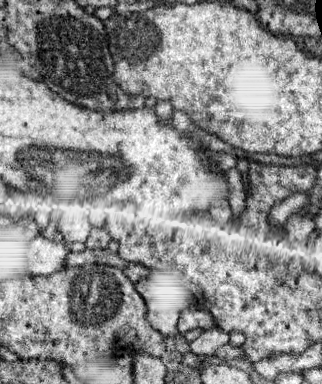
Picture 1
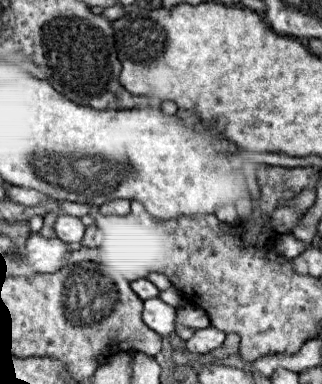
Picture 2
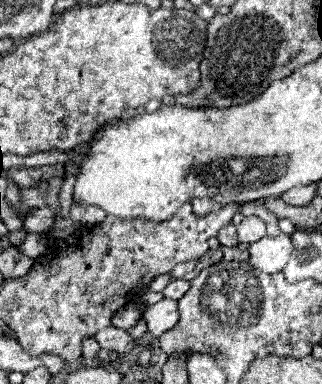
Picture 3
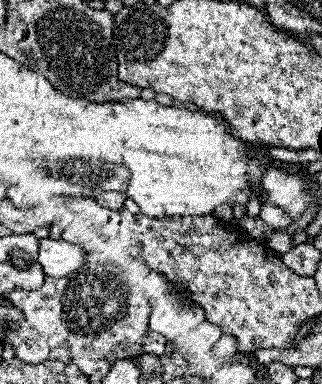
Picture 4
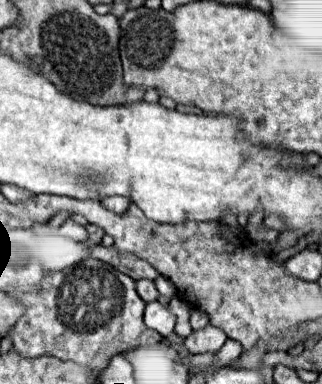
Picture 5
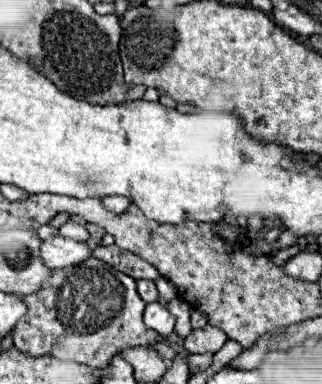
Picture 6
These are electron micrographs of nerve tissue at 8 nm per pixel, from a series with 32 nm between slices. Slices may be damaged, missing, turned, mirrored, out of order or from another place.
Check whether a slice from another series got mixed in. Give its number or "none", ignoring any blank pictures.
none

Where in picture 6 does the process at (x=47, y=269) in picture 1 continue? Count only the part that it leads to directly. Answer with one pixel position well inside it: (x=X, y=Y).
(x=60, y=252)

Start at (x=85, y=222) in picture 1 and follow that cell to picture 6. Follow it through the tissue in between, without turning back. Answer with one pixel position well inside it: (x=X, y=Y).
(x=79, y=233)

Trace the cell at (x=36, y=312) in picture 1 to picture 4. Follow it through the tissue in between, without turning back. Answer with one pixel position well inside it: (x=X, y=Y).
(x=94, y=317)

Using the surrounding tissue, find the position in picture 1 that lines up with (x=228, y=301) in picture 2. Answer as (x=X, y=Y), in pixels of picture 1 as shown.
(x=233, y=302)

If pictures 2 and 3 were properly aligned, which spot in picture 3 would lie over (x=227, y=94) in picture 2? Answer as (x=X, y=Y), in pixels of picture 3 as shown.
(x=94, y=94)

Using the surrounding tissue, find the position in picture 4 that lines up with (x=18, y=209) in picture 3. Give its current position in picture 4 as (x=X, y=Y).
(x=299, y=204)

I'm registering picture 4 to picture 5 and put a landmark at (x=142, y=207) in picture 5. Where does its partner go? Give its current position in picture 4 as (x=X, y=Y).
(x=138, y=202)

